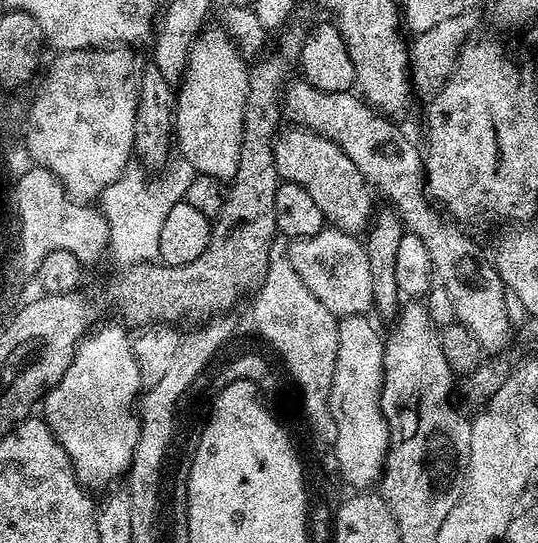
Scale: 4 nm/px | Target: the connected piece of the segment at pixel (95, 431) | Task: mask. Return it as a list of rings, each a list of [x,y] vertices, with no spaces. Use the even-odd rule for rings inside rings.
[[[119,325],[92,328],[76,345],[75,358],[65,375],[46,390],[41,401],[42,420],[61,443],[65,455],[69,455],[77,480],[91,491],[106,490],[126,474],[139,438],[135,410],[141,393],[139,357],[133,341],[123,331],[124,326]]]

